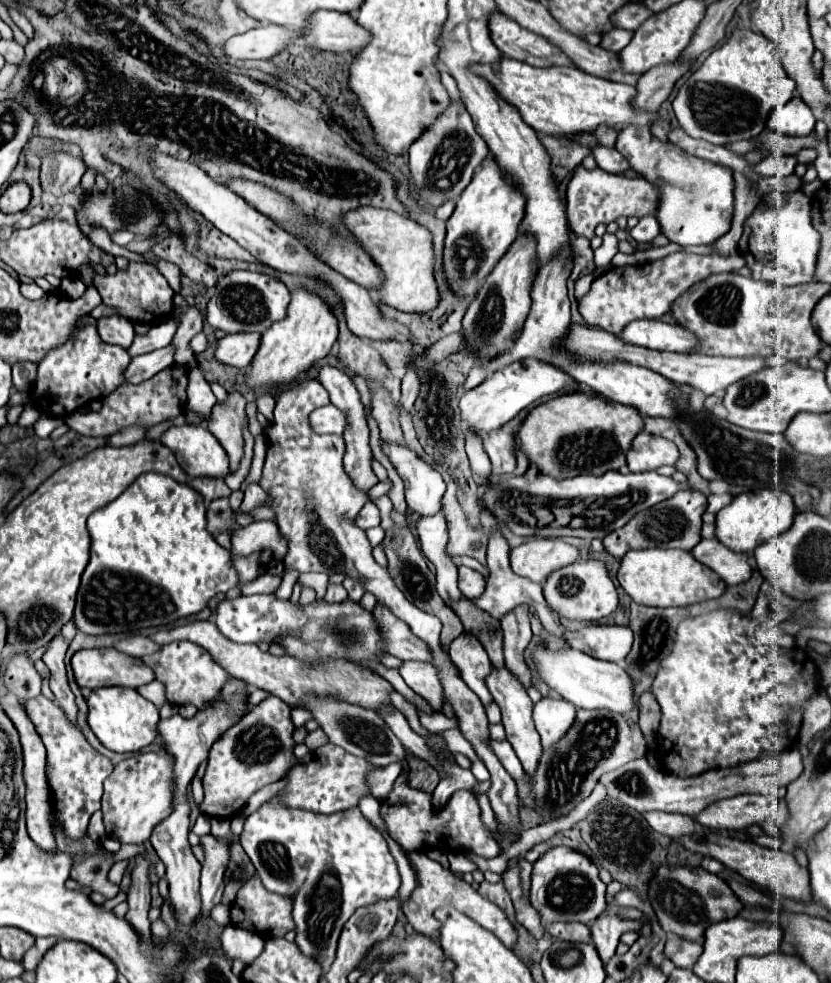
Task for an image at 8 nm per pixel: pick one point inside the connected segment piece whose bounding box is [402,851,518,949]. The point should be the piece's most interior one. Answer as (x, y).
(437, 887)

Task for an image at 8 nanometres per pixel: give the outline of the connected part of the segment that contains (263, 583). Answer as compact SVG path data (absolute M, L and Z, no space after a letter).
M264 574L256 580L242 586L243 595L271 594L280 586L282 577L279 575Z

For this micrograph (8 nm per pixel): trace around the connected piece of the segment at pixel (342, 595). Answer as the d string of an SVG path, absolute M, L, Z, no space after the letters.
M328 585L328 593L326 593L326 601L332 601L332 603L340 603L348 597L344 585Z

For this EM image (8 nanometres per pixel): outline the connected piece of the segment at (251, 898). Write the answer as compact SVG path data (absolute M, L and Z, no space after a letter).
M254 875L250 877L238 891L234 903L230 905L230 923L240 927L240 929L246 929L246 931L252 931L252 933L258 933L262 935L264 939L276 939L276 937L284 937L288 931L294 929L294 921L292 921L292 899L286 897L286 895L278 895L278 893L272 893L272 891L266 891L260 877Z

